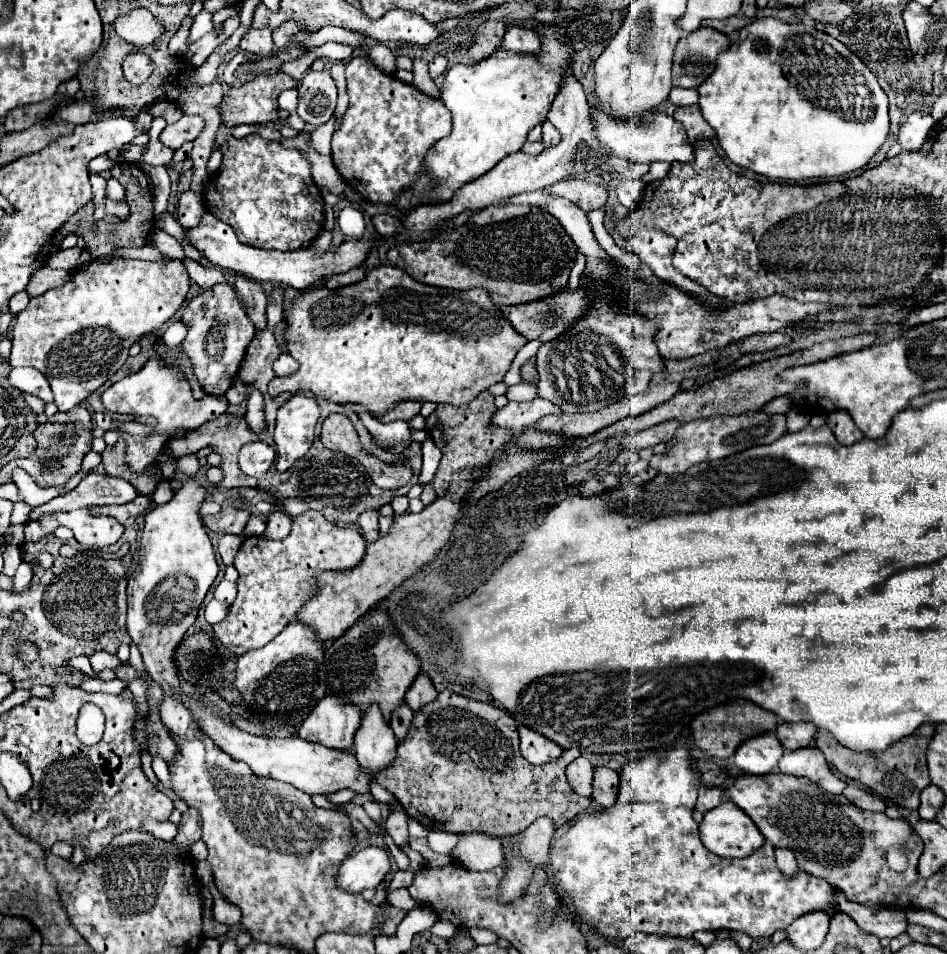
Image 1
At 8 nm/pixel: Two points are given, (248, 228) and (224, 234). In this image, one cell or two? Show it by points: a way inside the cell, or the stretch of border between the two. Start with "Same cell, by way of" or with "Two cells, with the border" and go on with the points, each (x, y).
Two cells, with the border (207, 212), (210, 212), (220, 221), (228, 223), (236, 232), (240, 243), (283, 252), (309, 248)

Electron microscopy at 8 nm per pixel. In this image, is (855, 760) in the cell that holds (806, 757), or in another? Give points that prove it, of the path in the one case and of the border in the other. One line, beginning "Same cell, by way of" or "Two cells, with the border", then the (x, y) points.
Two cells, with the border (814, 745), (824, 754), (829, 766), (838, 775), (849, 781)

